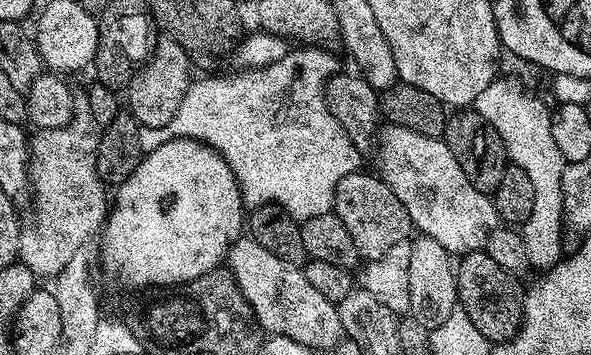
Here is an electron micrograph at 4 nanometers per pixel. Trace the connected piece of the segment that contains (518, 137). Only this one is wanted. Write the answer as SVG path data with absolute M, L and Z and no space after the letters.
M497 78L494 82L484 88L480 95L476 96L472 107L478 115L484 116L500 136L505 146L507 159L515 166L524 168L529 180L532 182L532 189L535 193L535 200L532 207L532 215L528 216L520 228L524 240L524 252L528 258L531 269L538 272L545 272L560 262L564 256L562 250L562 234L566 232L565 218L563 216L563 168L566 163L556 145L552 135L551 107L546 106L540 99L526 94L519 86L504 78Z

